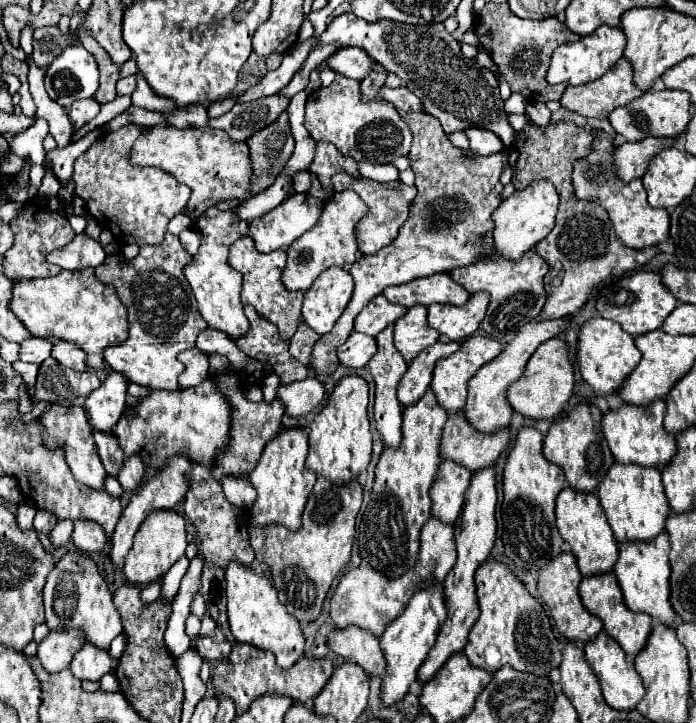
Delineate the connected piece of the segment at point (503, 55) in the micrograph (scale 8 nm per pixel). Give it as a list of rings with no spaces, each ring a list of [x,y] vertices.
[[[489,1],[489,3],[485,3],[485,7],[481,11],[473,11],[473,15],[475,15],[473,31],[479,39],[479,45],[495,61],[495,65],[499,67],[501,75],[505,77],[505,81],[509,83],[513,93],[521,93],[527,101],[541,101],[541,103],[547,103],[551,99],[559,101],[563,89],[555,87],[555,85],[547,85],[547,81],[545,81],[549,59],[551,59],[551,53],[559,45],[563,45],[567,41],[577,41],[579,35],[571,33],[565,27],[565,23],[561,23],[555,17],[541,19],[541,21],[519,19],[509,11],[507,3],[497,5],[497,3]]]

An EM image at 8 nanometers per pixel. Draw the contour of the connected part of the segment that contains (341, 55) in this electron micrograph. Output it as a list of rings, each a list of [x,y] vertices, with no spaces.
[[[347,47],[347,49],[339,49],[337,53],[333,53],[325,63],[331,71],[345,75],[349,79],[361,81],[365,75],[369,75],[375,61],[369,59],[367,53],[363,53],[361,49]]]

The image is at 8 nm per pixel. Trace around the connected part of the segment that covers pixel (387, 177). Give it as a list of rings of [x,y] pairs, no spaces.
[[[357,163],[361,177],[365,179],[373,179],[379,183],[387,183],[387,181],[397,181],[399,179],[399,171],[395,165],[371,165],[371,163]]]

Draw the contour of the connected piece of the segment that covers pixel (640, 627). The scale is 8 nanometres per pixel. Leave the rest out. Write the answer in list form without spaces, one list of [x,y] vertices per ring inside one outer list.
[[[601,573],[601,575],[593,575],[593,577],[583,577],[581,585],[579,585],[579,595],[581,601],[585,605],[585,609],[599,617],[603,621],[605,631],[621,645],[621,649],[627,653],[629,659],[633,659],[639,649],[645,647],[649,631],[651,631],[651,617],[645,613],[633,613],[627,609],[627,605],[623,603],[623,595],[619,589],[619,583],[615,579],[613,573]]]

